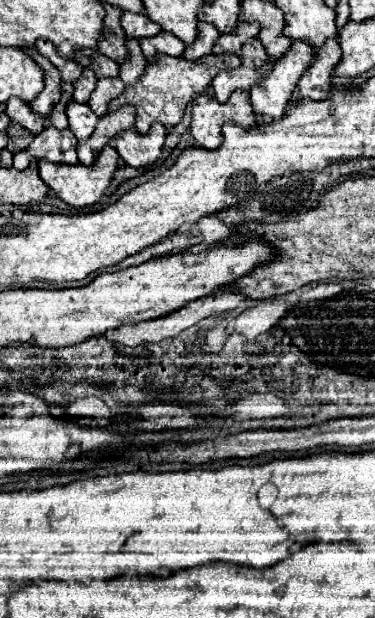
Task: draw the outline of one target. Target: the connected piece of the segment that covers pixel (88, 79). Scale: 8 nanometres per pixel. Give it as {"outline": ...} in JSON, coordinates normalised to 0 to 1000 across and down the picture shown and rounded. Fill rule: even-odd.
{"outline":[[[229,110],[224,120],[213,123],[213,133],[197,139],[197,162],[235,168],[235,159],[256,142],[256,129],[261,129],[256,120],[240,110]]]}

